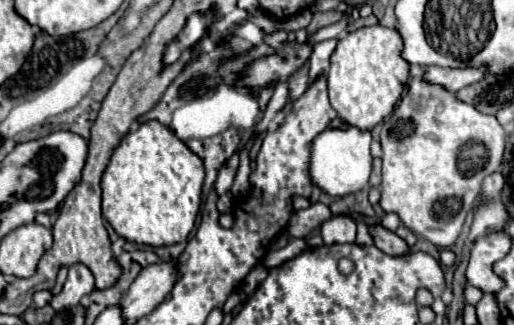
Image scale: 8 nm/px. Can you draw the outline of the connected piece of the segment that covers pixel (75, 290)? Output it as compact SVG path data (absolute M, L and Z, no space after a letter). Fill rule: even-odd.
M77 263L77 265L69 267L69 277L59 293L59 305L61 307L75 307L93 289L95 289L93 273L85 265Z

